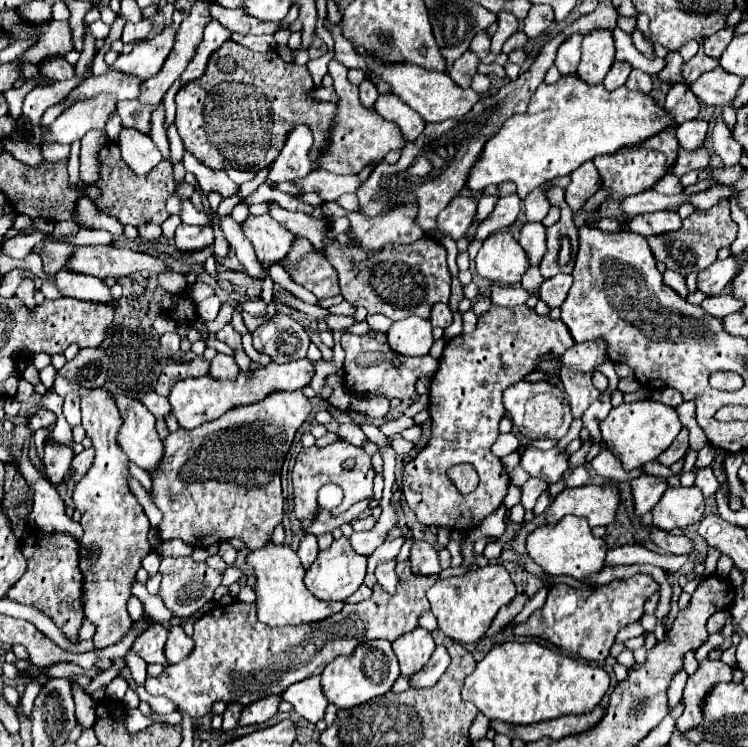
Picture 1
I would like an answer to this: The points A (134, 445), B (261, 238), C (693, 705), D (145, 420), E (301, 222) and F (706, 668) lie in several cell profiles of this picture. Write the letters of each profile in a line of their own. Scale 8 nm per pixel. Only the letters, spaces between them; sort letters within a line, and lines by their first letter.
A D
B
C F
E

